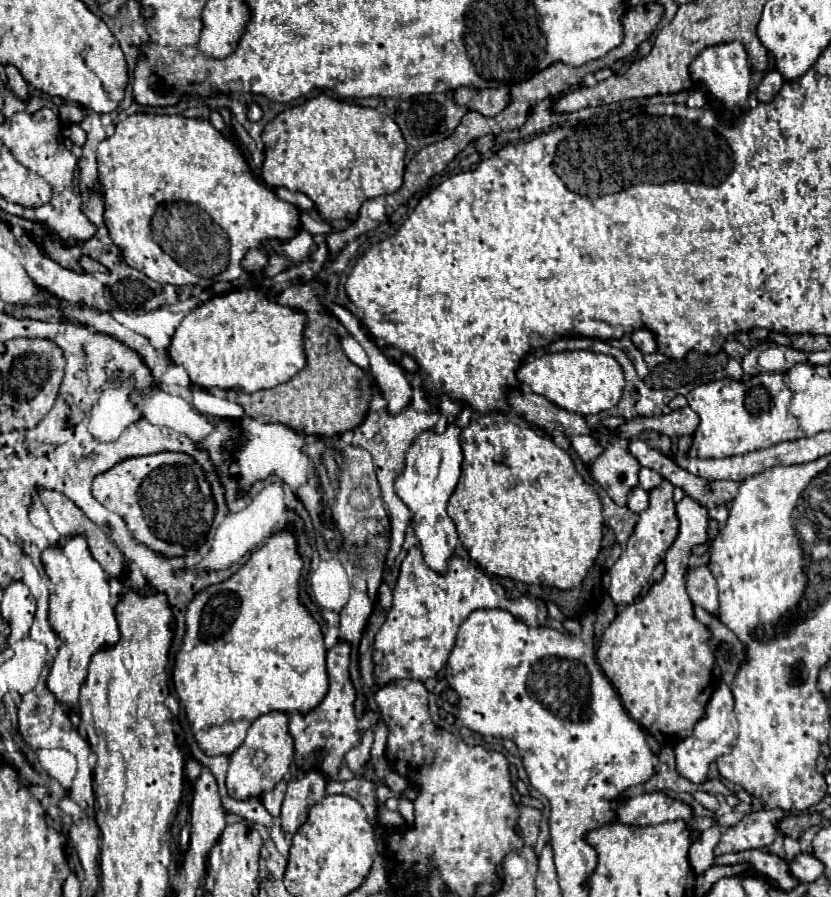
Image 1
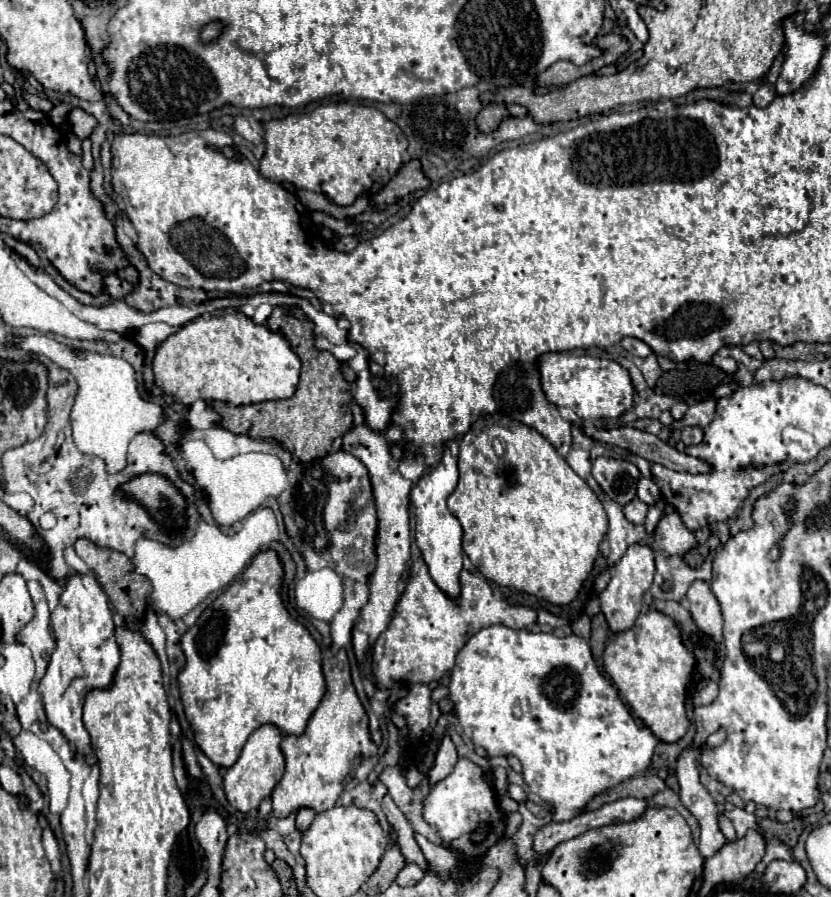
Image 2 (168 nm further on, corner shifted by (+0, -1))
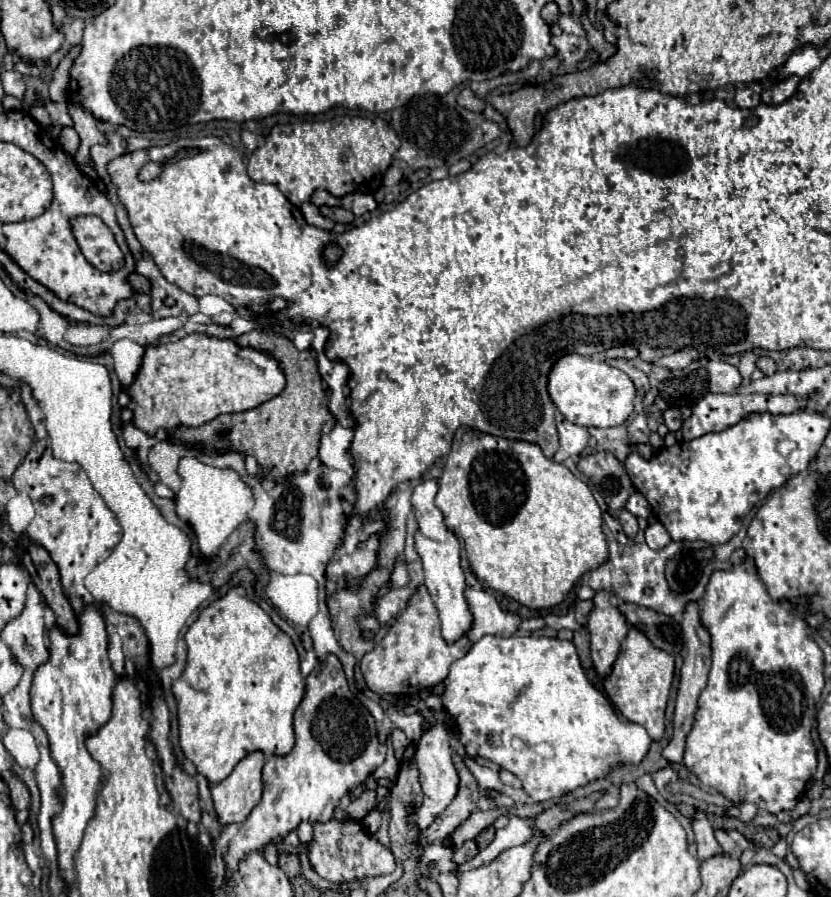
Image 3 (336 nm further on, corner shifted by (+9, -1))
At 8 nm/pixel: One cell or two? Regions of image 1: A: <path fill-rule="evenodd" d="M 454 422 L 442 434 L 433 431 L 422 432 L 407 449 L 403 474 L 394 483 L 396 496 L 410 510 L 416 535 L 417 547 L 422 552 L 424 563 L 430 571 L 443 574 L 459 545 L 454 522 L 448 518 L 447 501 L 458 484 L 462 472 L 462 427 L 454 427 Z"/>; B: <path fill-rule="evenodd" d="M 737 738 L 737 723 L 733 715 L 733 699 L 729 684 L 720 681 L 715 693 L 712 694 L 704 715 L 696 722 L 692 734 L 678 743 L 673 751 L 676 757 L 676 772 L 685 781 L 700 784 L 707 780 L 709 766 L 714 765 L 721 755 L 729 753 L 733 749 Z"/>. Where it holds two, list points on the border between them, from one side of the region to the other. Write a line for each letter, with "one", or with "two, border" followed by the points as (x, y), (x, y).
A: one
B: one

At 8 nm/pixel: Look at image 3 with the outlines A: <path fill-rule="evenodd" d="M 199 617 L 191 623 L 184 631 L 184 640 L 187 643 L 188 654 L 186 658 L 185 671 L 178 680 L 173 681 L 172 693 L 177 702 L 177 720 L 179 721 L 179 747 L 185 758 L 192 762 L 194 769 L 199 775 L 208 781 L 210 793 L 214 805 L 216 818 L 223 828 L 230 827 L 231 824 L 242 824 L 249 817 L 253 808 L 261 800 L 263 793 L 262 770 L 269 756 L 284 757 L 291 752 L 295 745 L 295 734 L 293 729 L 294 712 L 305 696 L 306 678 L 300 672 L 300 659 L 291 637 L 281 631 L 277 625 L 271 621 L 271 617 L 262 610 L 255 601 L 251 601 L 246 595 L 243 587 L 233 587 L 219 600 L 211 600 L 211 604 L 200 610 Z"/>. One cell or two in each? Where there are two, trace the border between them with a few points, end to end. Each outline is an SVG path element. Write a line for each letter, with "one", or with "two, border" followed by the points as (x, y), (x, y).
A: two, border (265, 757), (258, 750), (248, 753), (227, 777), (211, 786)

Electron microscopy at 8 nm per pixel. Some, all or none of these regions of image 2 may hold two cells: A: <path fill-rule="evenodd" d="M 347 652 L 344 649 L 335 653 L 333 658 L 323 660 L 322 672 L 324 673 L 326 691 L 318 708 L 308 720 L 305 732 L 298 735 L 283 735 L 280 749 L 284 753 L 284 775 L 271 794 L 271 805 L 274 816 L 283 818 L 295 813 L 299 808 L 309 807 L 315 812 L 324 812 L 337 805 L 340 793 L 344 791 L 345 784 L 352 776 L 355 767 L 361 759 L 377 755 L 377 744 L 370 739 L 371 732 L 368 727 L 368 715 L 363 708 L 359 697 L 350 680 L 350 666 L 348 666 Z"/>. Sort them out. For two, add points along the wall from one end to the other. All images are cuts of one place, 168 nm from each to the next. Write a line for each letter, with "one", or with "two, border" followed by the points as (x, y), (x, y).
A: one

